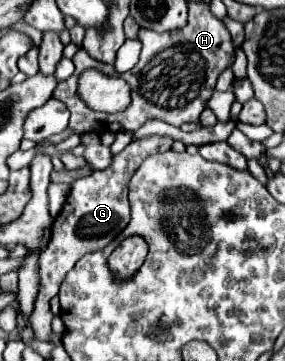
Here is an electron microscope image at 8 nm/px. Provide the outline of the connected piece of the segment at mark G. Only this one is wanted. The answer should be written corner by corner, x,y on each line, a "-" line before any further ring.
150,135
150,137
142,137
132,141
122,153
118,153
114,157
114,163
108,169
102,171
94,171
90,177
78,179
68,197
66,203
60,211
60,215
56,217
54,225
52,225
52,237
48,247
40,253
38,259
38,275
40,275
40,289
38,289
38,297
34,301
34,311
32,317
28,317
30,327
34,329
34,335
40,341
48,341
52,335
52,319
54,313
50,311
48,301
58,295
60,283
66,277
66,273
74,267
74,263
96,249
104,249
118,233
122,233
122,229
128,225
130,221
130,201
128,201
128,181
132,179
132,175
136,173
136,169
140,167
140,163
154,153
162,153
162,151
170,151
172,149
174,139
172,137
164,137
164,135

